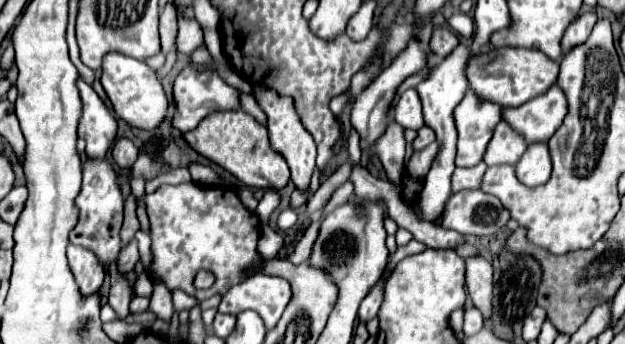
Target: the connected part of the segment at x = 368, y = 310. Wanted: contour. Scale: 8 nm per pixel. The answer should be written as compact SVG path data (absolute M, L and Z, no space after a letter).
M377 283L375 289L373 289L373 293L369 293L369 295L363 299L361 307L359 307L359 321L363 321L363 323L371 321L371 319L377 315L381 303L383 303L383 285Z

